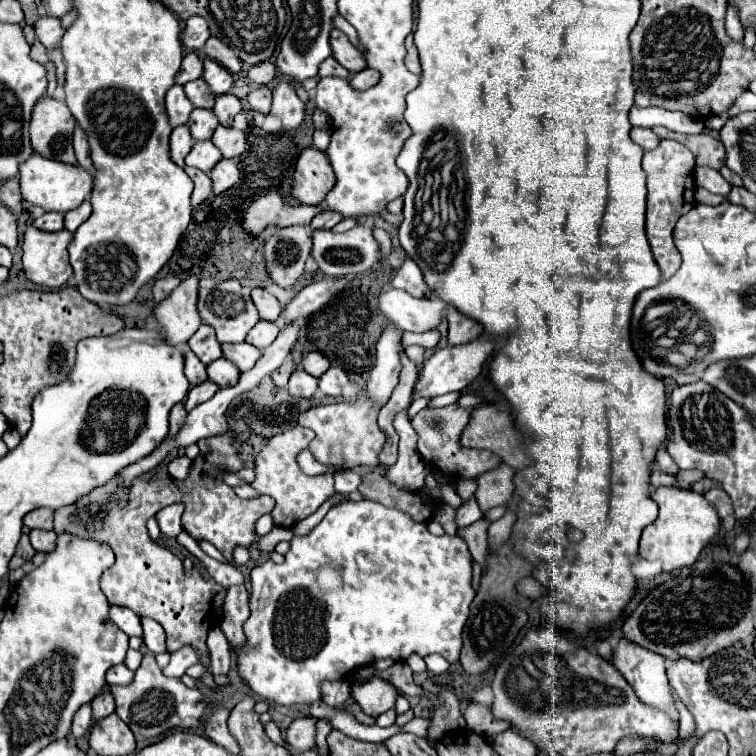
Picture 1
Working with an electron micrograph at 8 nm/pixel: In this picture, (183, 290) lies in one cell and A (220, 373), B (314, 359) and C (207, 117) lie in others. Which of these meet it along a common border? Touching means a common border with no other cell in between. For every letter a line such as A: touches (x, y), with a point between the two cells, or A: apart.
A: apart
B: apart
C: apart

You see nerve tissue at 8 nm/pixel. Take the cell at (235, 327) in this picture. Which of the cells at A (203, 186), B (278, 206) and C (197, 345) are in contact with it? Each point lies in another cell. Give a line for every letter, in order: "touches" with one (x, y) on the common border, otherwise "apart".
A: apart
B: apart
C: touches (214, 330)

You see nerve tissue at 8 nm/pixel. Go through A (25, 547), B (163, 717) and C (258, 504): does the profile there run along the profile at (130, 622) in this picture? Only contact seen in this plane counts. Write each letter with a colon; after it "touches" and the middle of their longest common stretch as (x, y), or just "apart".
A: apart
B: apart
C: touches (127, 607)

